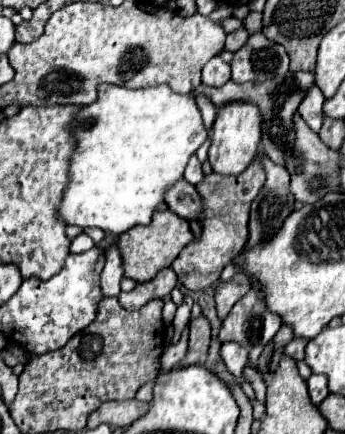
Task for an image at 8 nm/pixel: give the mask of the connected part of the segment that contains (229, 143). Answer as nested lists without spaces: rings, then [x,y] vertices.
[[[228,103],[218,111],[216,123],[212,127],[212,145],[208,151],[208,161],[214,173],[222,175],[240,175],[252,159],[258,155],[260,147],[260,111],[250,103]]]

